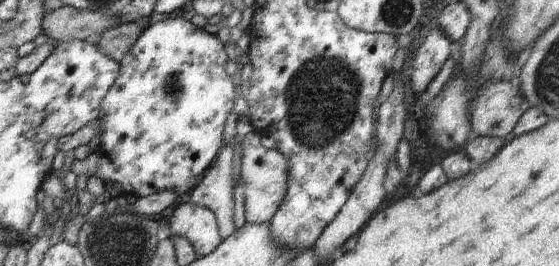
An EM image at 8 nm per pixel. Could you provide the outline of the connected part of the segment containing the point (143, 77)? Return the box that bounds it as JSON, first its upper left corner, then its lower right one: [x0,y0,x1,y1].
[96,16,237,198]

